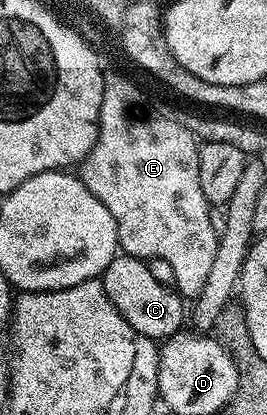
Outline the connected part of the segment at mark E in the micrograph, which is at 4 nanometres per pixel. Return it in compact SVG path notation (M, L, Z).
M108 73L103 79L103 99L101 100L101 116L99 117L99 135L93 144L90 152L83 157L81 165L78 167L78 177L103 204L109 208L109 216L117 224L117 236L119 237L119 248L124 254L131 254L134 258L150 260L153 258L164 258L173 268L174 287L183 295L184 299L194 300L205 288L205 279L209 276L209 268L213 265L213 256L217 256L217 244L219 235L217 233L217 222L211 219L213 207L205 200L205 192L201 192L201 172L199 171L199 147L200 143L194 134L186 129L177 120L171 118L170 113L154 114L149 107L143 103L143 94L126 78L123 74Z

